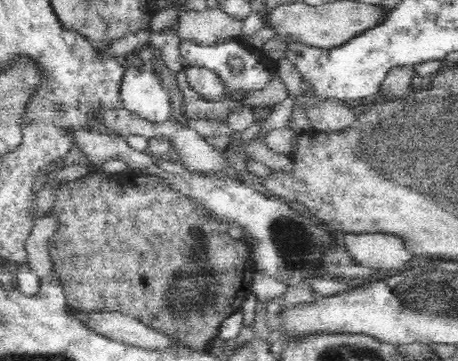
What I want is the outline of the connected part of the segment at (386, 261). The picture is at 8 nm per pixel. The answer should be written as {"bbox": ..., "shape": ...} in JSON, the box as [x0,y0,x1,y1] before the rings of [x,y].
{"bbox":[344,232,415,269],"shape":[[[347,232],[344,237],[347,250],[359,264],[379,269],[409,268],[415,254],[407,250],[405,240],[384,233]]]}

